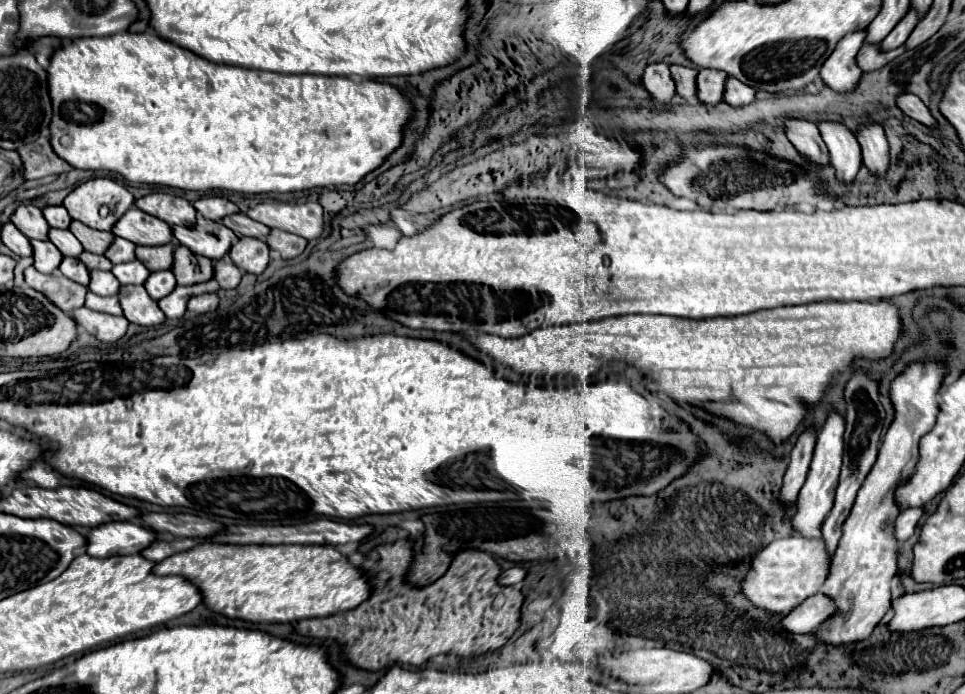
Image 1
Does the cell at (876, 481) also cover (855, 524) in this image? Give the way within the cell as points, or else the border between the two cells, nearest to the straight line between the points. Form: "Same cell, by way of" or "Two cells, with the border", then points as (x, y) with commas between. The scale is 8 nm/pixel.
Same cell, by way of (866, 512)

